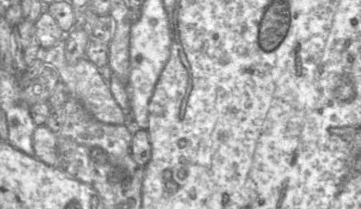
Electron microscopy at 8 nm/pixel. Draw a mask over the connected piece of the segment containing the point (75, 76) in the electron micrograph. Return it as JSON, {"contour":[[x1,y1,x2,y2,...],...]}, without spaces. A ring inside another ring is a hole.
{"contour":[[66,35,52,47,43,49,40,53,40,58,46,65,52,65,56,68,60,81,62,81,69,90,70,97,80,101,98,121,114,125,128,124,130,114,127,114,120,108,112,95,110,85,100,74,99,68,86,57,81,58,76,64,69,64,67,62,65,58,65,38]]}

